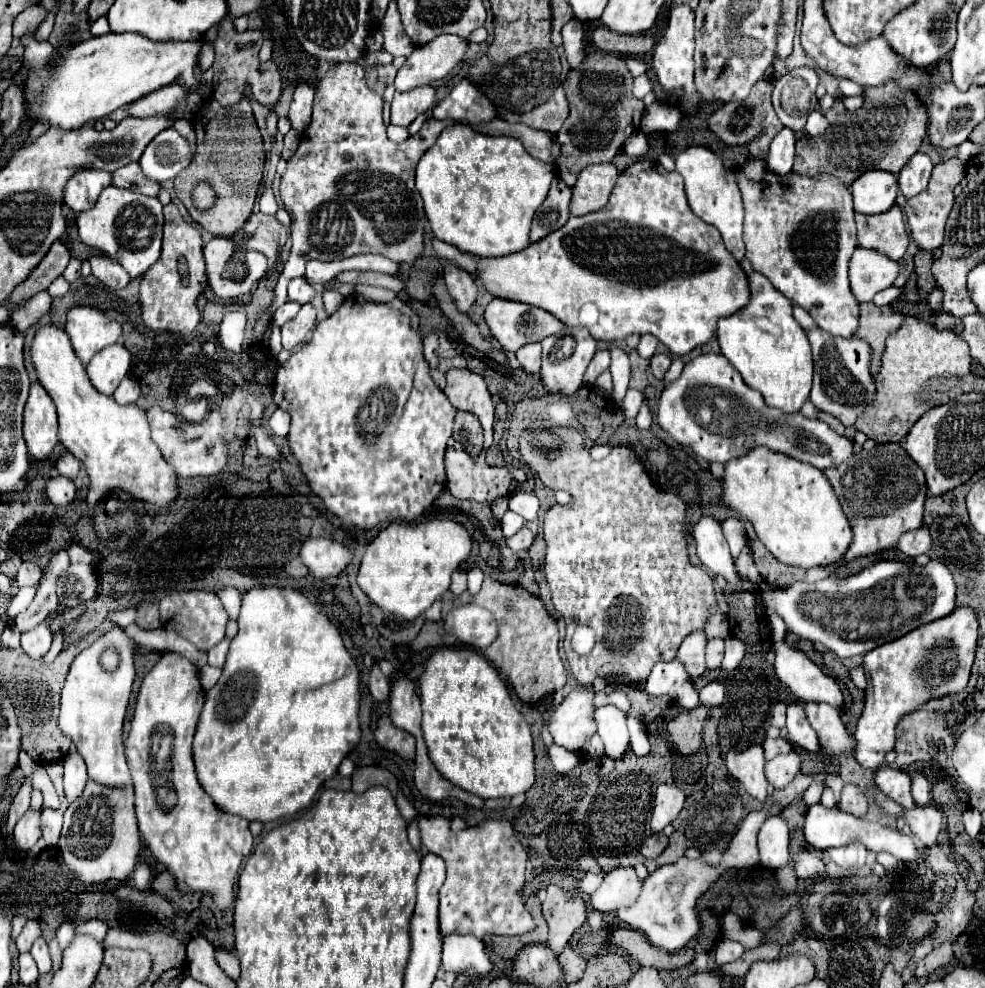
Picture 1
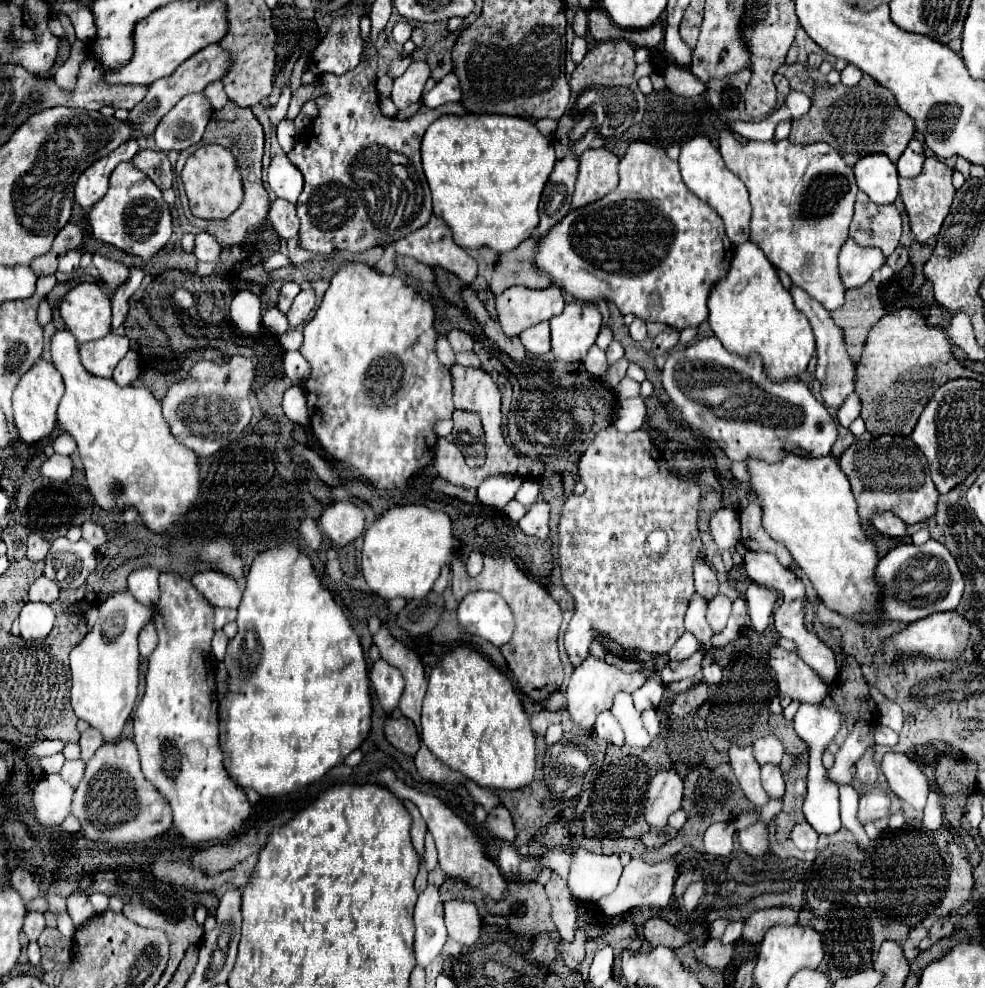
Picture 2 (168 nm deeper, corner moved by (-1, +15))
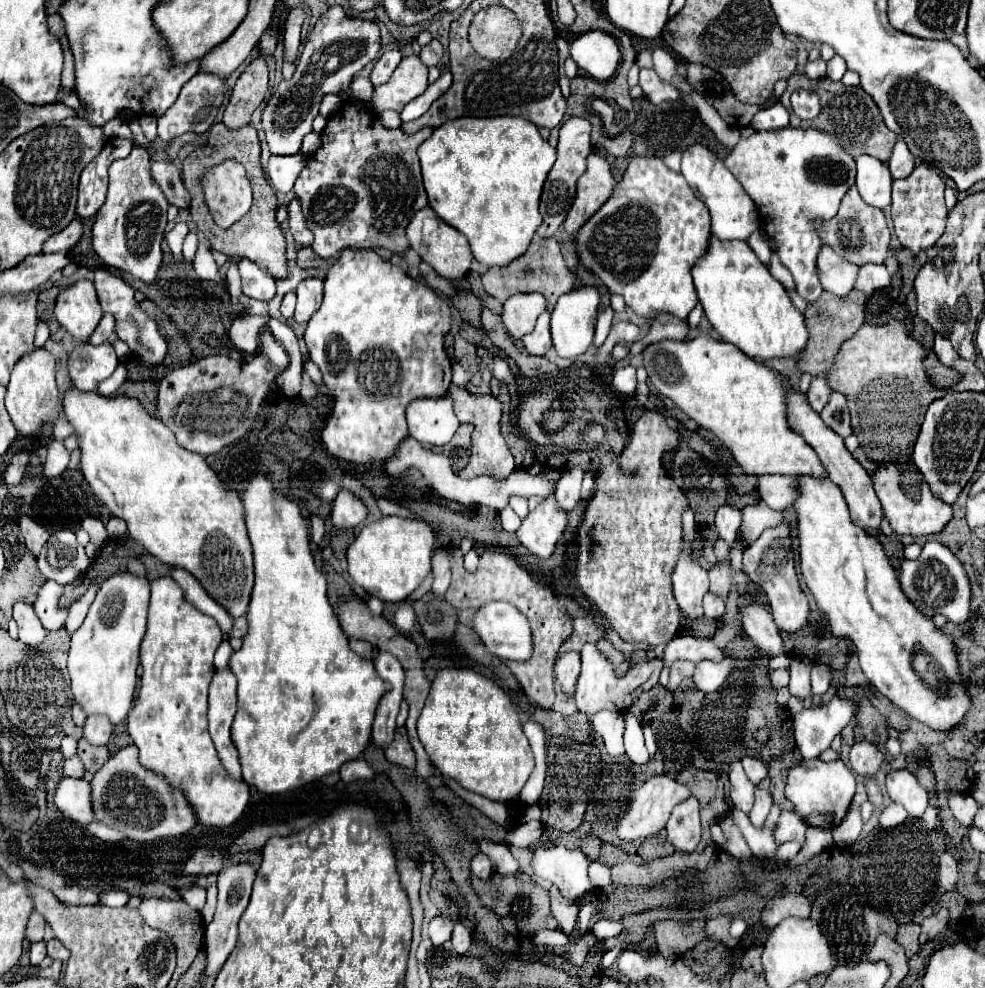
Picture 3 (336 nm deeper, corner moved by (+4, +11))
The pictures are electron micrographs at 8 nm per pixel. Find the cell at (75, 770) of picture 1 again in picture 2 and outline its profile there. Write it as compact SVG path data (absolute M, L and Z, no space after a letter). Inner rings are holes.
M93 728L85 730L85 732L81 734L81 738L79 738L81 760L83 760L83 762L89 762L91 756L95 754L95 750L97 750L101 744L103 744L103 738L101 738L101 734L99 734L97 730L93 730Z

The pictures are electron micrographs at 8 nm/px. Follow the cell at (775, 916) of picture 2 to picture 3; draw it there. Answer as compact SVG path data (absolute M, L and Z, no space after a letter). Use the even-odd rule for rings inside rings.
M784 894L778 898L772 898L764 912L762 912L762 924L766 928L774 928L778 926L780 920L788 918L788 916L798 916L798 918L808 918L812 910L812 904L806 896L802 894Z

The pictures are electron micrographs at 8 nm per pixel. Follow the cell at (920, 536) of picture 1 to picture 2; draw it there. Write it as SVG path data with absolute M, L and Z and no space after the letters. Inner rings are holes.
M883 512L883 514L875 514L873 516L873 526L881 532L881 534L887 534L887 536L905 536L907 534L907 524L903 524L903 520L899 520L895 514L891 512Z

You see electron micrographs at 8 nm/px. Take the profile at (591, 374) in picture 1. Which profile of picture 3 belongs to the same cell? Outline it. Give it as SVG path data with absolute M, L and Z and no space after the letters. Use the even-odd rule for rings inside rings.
M610 306L598 312L598 324L596 324L594 346L602 346L602 344L604 344L608 332L610 332L610 326L612 326L612 314L614 314L614 310L612 310Z

